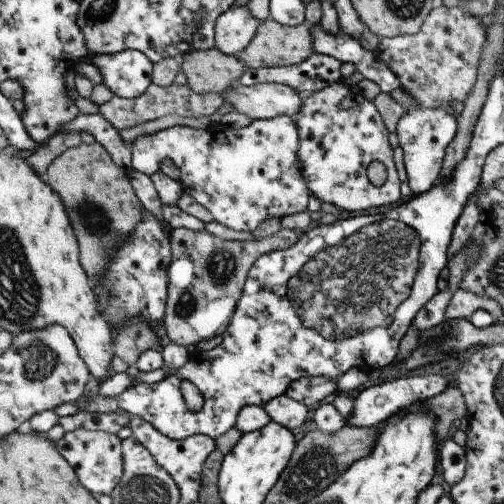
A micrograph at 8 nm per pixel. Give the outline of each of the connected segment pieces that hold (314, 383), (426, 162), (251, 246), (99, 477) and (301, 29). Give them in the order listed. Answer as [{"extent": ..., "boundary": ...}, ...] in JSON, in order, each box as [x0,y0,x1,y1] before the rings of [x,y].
[{"extent":[285,376,338,408],"boundary":[[[325,376],[302,377],[291,382],[285,392],[286,396],[305,404],[310,408],[318,402],[324,402],[328,397],[338,392],[337,380]]]},{"extent":[397,107,458,195],"boundary":[[[412,107],[397,122],[399,147],[403,150],[407,182],[414,195],[429,191],[441,176],[447,146],[454,140],[458,120],[444,109]]]},{"extent":[163,227,306,347],"boundary":[[[183,227],[172,229],[170,240],[173,261],[167,272],[169,283],[163,318],[171,342],[190,347],[213,336],[224,334],[229,325],[230,317],[226,318],[226,324],[216,324],[216,320],[220,320],[222,316],[220,316],[220,312],[216,314],[216,310],[214,310],[214,314],[212,314],[212,310],[210,310],[210,322],[214,322],[214,324],[206,322],[206,326],[204,326],[204,320],[192,322],[192,318],[196,318],[196,316],[200,318],[200,312],[204,314],[206,308],[212,308],[210,302],[216,302],[222,298],[232,298],[234,302],[238,302],[248,271],[254,262],[262,255],[294,246],[304,232],[306,231],[295,231],[282,227],[274,235],[263,239],[220,242],[207,231],[193,231]]]},{"extent":[55,428,123,496],"boundary":[[[79,428],[64,433],[55,444],[58,452],[72,465],[80,484],[94,496],[110,494],[123,475],[122,440],[116,433]]]},{"extent":[238,18,313,69],"boundary":[[[268,18],[257,26],[254,38],[244,50],[239,52],[238,58],[247,69],[259,69],[260,67],[297,65],[304,62],[313,52],[313,38],[308,23],[286,26]]]}]

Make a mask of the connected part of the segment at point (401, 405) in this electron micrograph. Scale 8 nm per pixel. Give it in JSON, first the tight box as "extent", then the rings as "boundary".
{"extent":[346,375,447,428],"boundary":[[[438,375],[397,378],[393,382],[370,386],[362,390],[353,400],[352,412],[346,420],[346,425],[358,428],[379,427],[392,415],[411,407],[411,404],[416,401],[426,401],[430,397],[440,394],[447,386],[445,378]]]}

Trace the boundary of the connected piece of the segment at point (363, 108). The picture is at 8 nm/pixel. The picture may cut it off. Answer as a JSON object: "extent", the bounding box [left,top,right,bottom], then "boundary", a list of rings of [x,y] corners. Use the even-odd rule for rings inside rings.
{"extent":[293,83,401,212],"boundary":[[[332,83],[319,91],[302,96],[303,104],[293,116],[299,134],[297,157],[301,164],[301,173],[306,181],[308,190],[322,202],[334,204],[348,212],[364,212],[370,208],[390,206],[401,200],[401,180],[393,159],[393,149],[388,142],[389,130],[373,101],[366,99],[362,92],[344,83]],[[372,160],[386,164],[388,180],[381,187],[374,186],[366,176],[366,171]]]}

